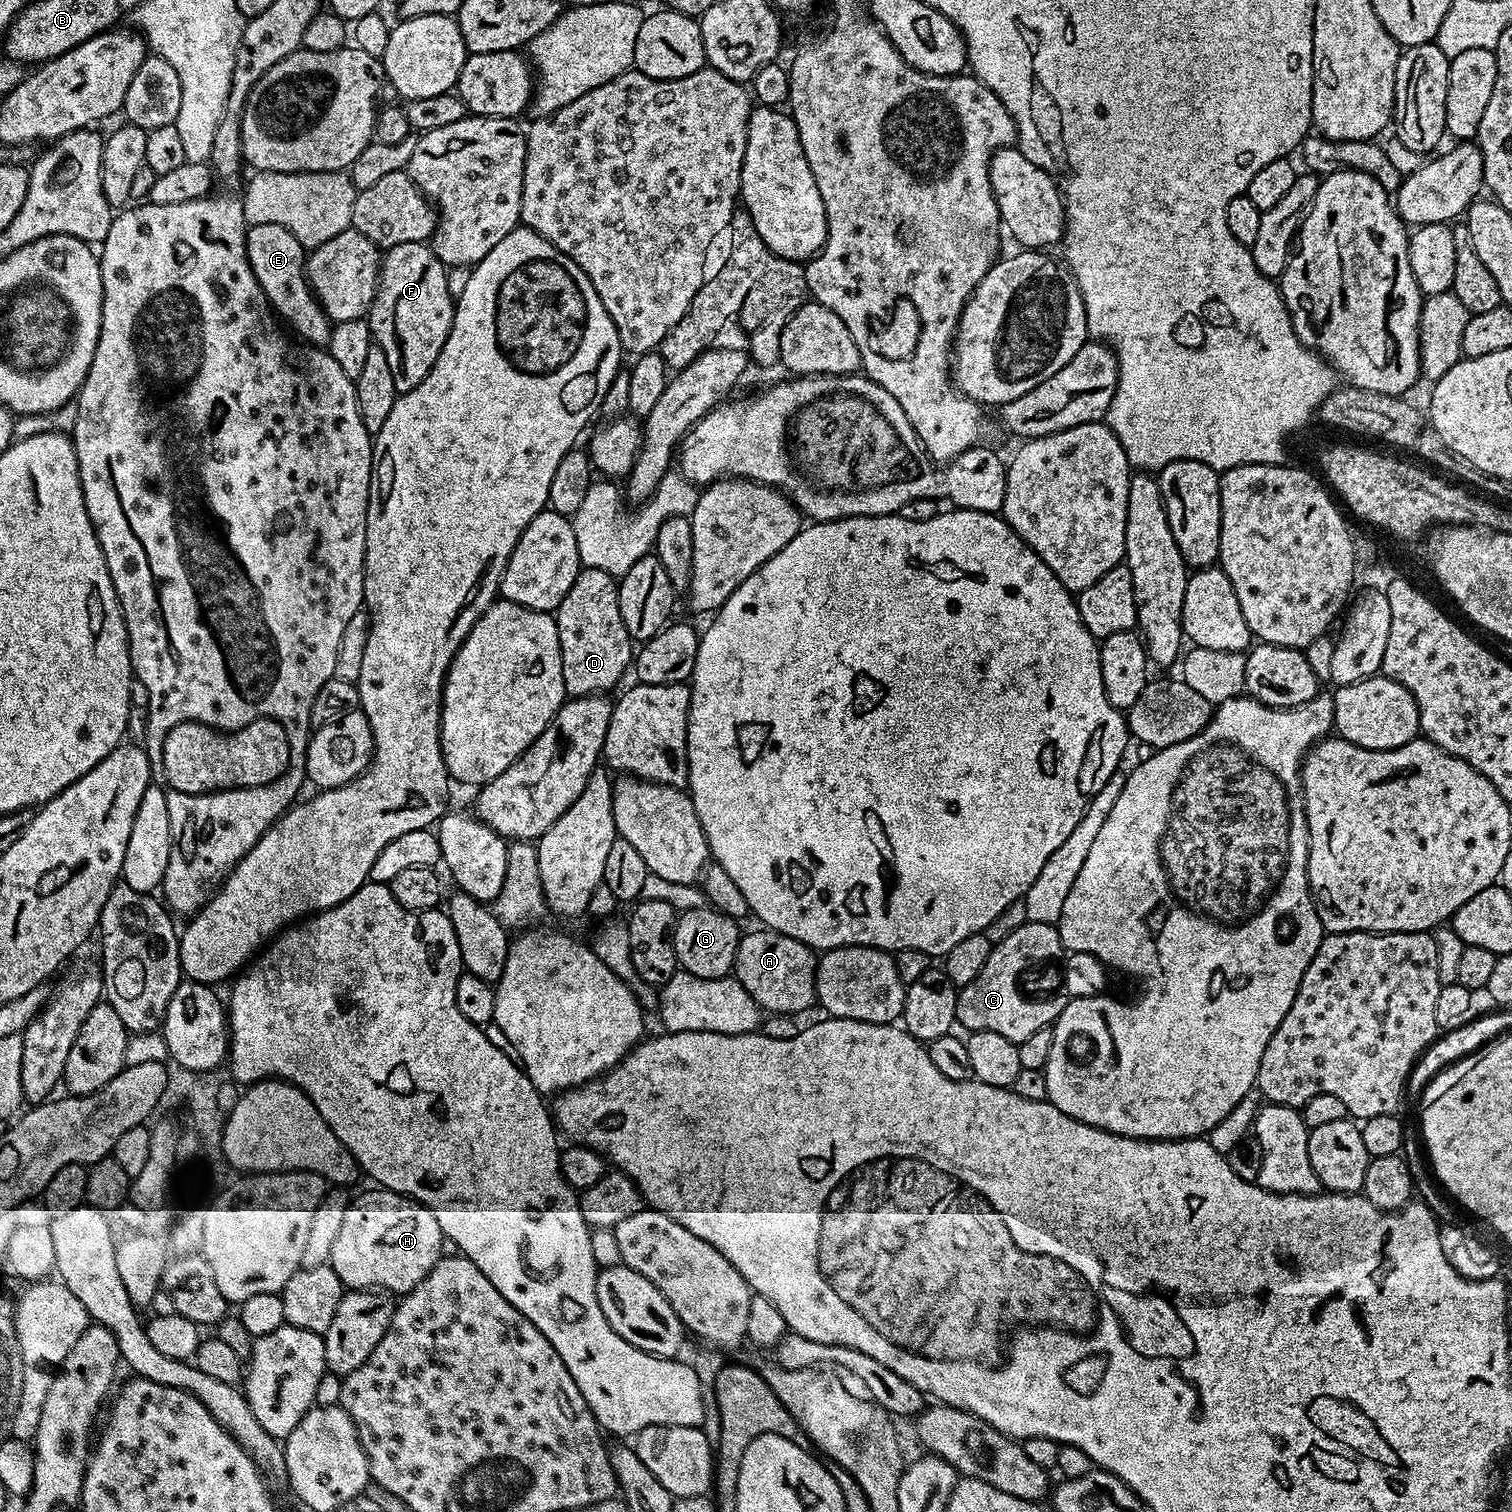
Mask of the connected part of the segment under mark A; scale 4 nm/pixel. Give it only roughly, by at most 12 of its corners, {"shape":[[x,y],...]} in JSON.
{"shape":[[745,931],[734,978],[765,1012],[816,999],[817,953]]}

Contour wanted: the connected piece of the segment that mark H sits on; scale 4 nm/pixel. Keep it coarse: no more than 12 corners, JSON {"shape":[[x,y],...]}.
{"shape":[[349,1203],[330,1266],[348,1290],[406,1294],[445,1251],[424,1204]]}

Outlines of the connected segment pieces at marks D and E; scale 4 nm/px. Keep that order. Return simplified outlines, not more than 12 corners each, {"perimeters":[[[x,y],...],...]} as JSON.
{"perimeters":[[[581,567],[555,610],[564,691],[607,693],[634,641],[620,585]],[[254,225],[248,261],[277,317],[327,345],[332,324],[285,226]]]}

